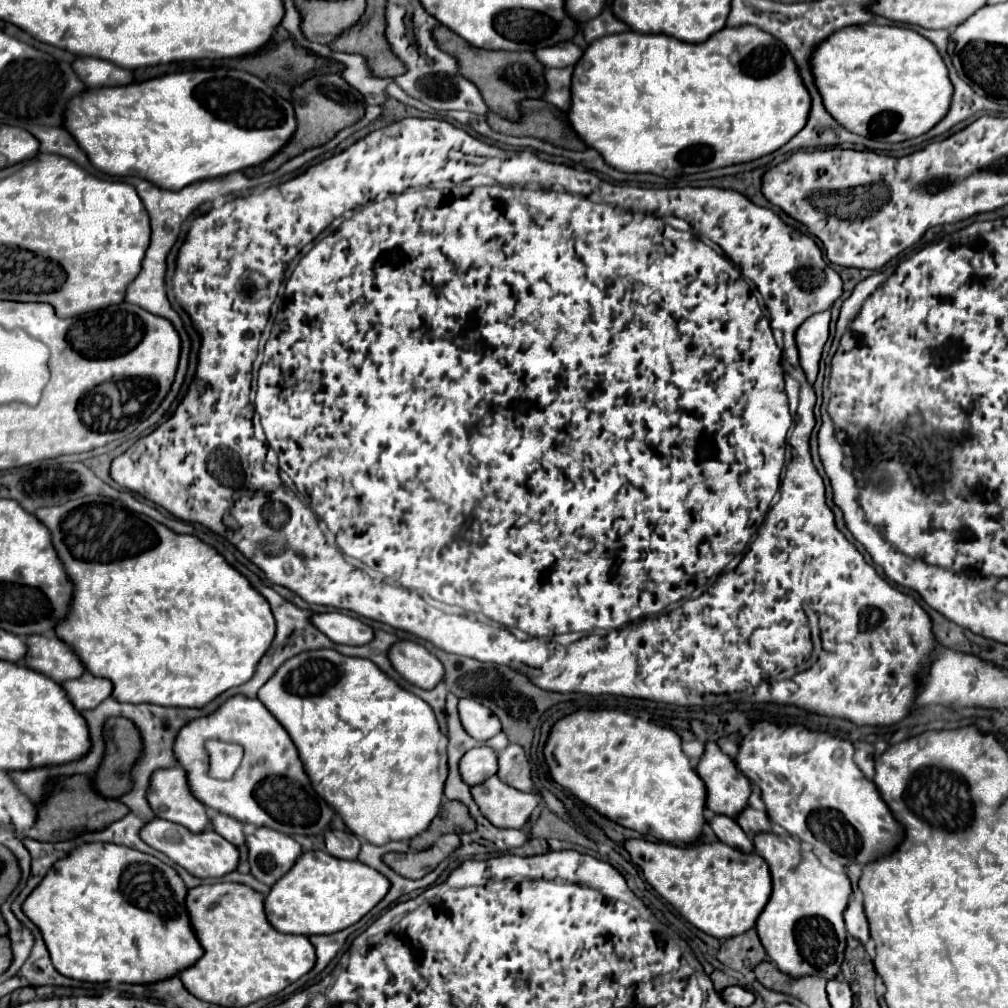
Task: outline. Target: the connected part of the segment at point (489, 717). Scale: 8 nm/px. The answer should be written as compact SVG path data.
M462 698L458 710L460 710L460 720L464 730L480 742L496 736L502 730L500 720L488 708L484 708L472 698Z

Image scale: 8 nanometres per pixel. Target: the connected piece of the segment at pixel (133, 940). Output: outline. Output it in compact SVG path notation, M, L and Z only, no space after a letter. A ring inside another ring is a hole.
M100 842L100 844L82 844L80 848L76 848L76 852L70 852L64 860L60 860L60 864L54 864L54 868L40 882L40 886L26 898L22 910L40 928L42 938L46 942L46 948L50 952L52 964L62 976L74 978L74 980L80 980L80 982L154 984L154 982L162 982L162 980L168 980L172 976L178 976L182 970L194 966L200 960L200 956L204 956L204 948L200 946L200 942L196 938L196 932L192 928L192 922L190 922L190 914L188 914L188 908L186 908L186 896L188 896L188 886L184 884L184 880L180 878L180 874L172 866L164 864L162 860L158 860L150 854L138 852L138 850L124 848L124 846L118 846L118 844Z

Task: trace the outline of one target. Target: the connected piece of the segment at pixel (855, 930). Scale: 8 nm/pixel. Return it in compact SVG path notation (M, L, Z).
M854 896L848 904L848 910L846 910L846 930L852 938L860 940L862 944L866 944L870 940L870 934L868 934L868 922L866 922L866 916L864 916L864 910L862 910L862 900L860 896Z

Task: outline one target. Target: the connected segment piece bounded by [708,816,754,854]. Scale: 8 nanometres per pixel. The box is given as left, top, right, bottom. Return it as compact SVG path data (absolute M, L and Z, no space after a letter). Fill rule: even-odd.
M716 816L714 820L708 822L710 828L714 830L714 834L718 836L720 842L744 852L744 854L752 854L754 846L752 840L744 834L744 830L738 826L736 820L728 820L726 816Z

